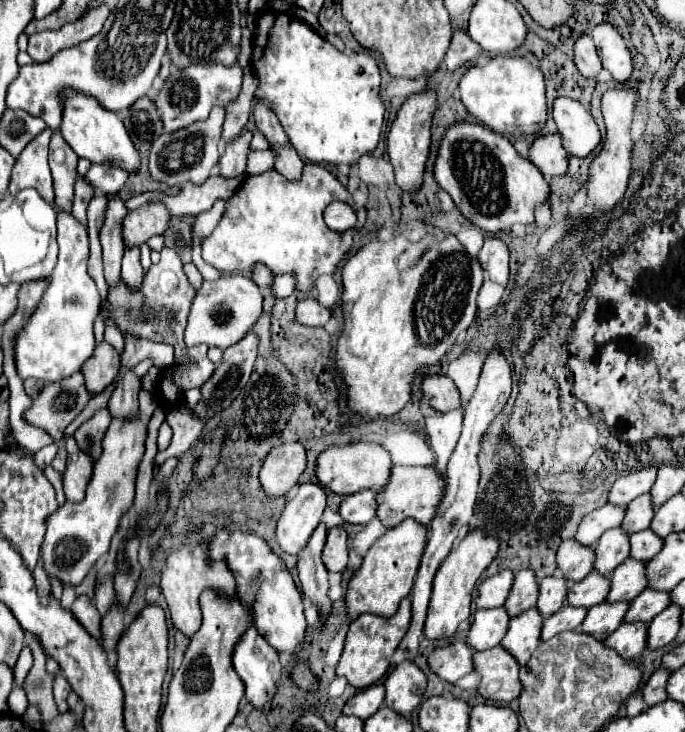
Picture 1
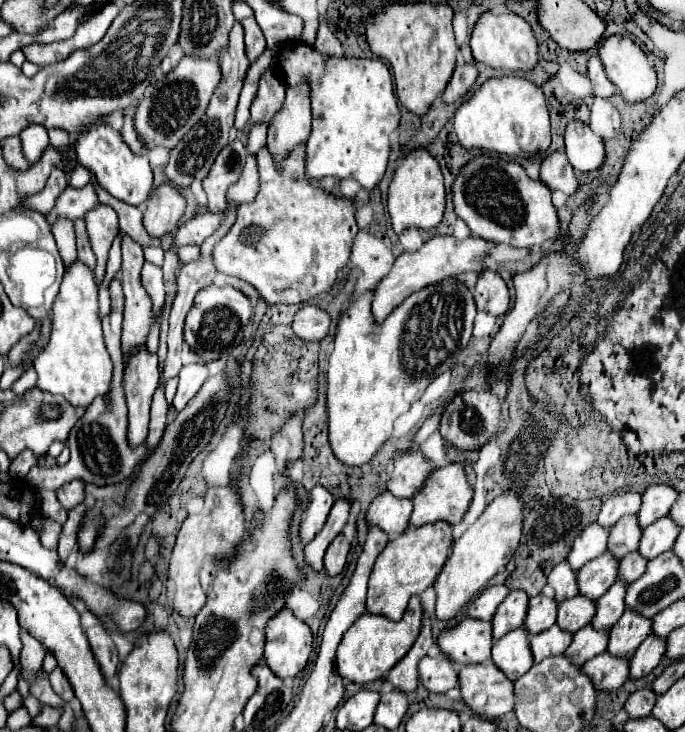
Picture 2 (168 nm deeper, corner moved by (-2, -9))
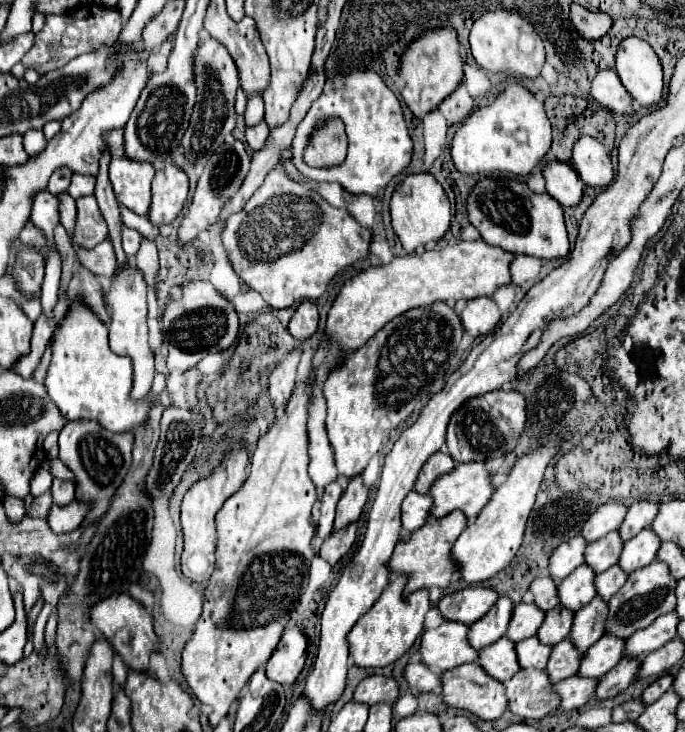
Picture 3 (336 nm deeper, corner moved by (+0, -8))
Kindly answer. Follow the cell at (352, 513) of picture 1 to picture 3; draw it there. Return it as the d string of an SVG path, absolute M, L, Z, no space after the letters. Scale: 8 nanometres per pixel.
M410 491L406 495L406 499L402 501L400 507L400 519L402 519L402 529L404 531L416 531L420 529L426 519L428 519L428 511L430 511L430 497L428 495L420 495L416 491Z

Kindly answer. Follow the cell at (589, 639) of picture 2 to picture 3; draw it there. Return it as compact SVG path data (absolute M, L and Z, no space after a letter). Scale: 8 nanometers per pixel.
M564 639L558 645L554 645L548 667L546 667L546 673L548 673L550 681L558 683L560 679L576 675L580 663L582 663L582 657L584 657L584 653L574 649L570 639Z

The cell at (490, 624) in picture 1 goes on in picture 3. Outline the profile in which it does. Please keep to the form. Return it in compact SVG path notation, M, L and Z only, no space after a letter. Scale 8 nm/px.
M444 621L436 629L426 629L422 637L422 661L440 673L462 663L478 661L478 651L468 641L470 625L458 621Z

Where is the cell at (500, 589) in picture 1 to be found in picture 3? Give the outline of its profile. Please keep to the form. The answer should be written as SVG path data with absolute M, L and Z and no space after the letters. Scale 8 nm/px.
M466 587L452 595L446 595L438 607L448 621L462 621L466 625L472 625L480 621L490 607L496 603L500 595L494 589L488 587Z

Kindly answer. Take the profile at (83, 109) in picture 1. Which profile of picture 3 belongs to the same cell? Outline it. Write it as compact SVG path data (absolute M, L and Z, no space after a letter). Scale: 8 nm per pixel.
M114 155L108 173L118 203L138 215L146 215L150 209L150 183L154 177L154 167L148 161L134 161L126 155Z

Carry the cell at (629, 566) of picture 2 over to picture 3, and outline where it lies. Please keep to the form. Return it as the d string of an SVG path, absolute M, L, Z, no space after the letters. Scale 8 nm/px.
M612 565L610 569L606 569L604 573L596 575L594 583L596 583L596 591L604 601L610 601L614 597L614 593L628 581L628 575L622 571L622 567Z

